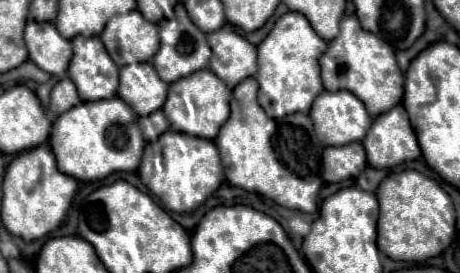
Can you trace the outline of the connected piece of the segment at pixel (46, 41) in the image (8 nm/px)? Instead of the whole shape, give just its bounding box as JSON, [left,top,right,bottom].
[25,21,71,79]

